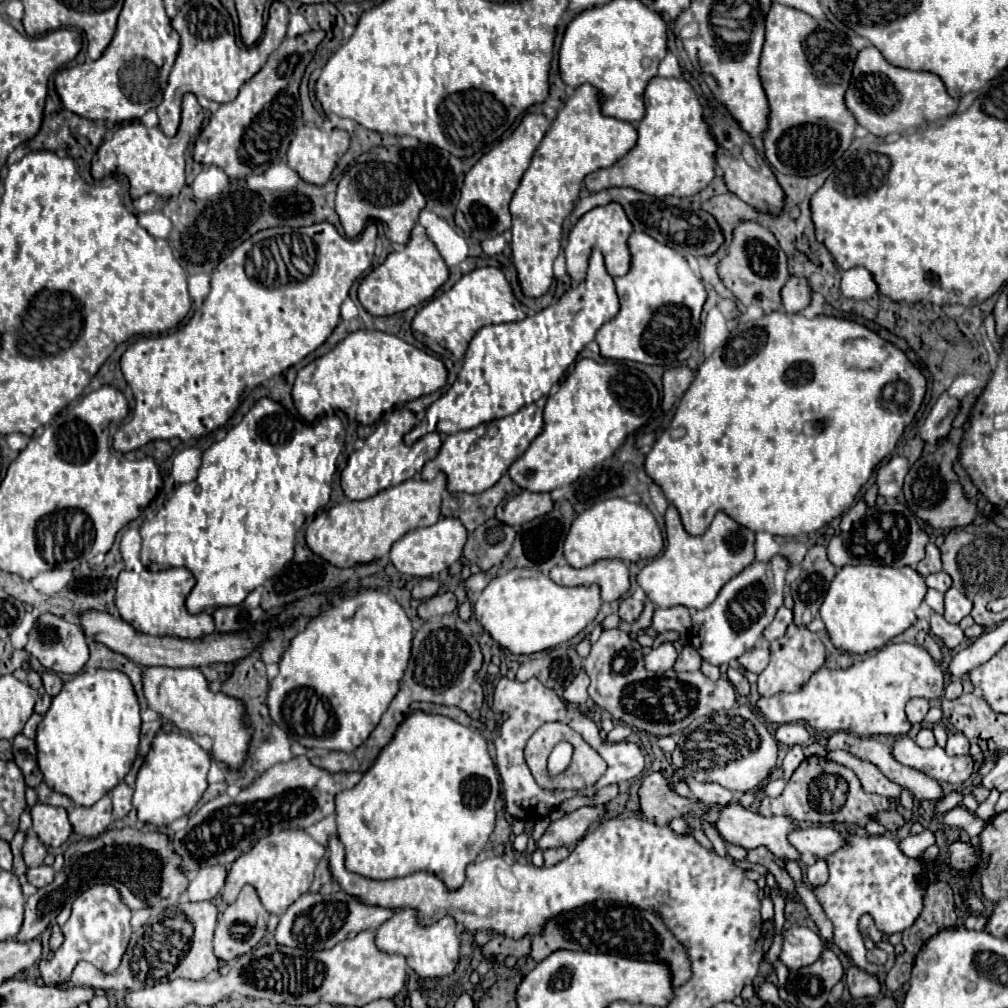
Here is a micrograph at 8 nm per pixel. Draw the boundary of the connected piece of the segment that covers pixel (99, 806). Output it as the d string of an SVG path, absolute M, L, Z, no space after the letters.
M110 796L100 798L94 806L88 806L88 808L86 806L74 806L72 812L68 814L68 818L70 818L70 824L72 824L76 834L86 836L86 838L100 836L114 822Z

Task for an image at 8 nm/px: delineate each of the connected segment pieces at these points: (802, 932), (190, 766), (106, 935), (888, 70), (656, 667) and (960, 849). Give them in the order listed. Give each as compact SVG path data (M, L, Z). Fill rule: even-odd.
M792 926L782 930L782 952L780 962L788 966L788 970L798 970L814 964L824 950L820 936L804 926Z
M160 732L154 738L152 750L140 768L134 786L132 804L138 810L138 820L154 826L168 826L174 820L188 816L208 788L208 770L208 752L204 752L190 736L180 732Z
M92 886L88 888L84 894L80 894L74 904L72 904L72 914L68 918L68 922L62 926L62 934L64 934L64 942L60 944L58 950L52 952L52 958L42 958L38 968L42 974L42 980L46 986L56 986L58 982L64 982L70 978L72 968L80 962L86 960L90 964L94 964L96 968L100 968L102 972L112 972L120 966L120 960L128 948L130 942L130 934L132 934L132 926L130 926L130 910L128 906L124 906L120 902L120 894L116 894L116 888L112 886Z
M874 46L862 48L858 52L858 58L854 60L854 70L852 70L852 80L850 86L846 90L846 108L852 112L852 116L856 118L856 122L860 126L864 126L870 134L884 138L886 134L902 134L910 128L918 128L922 122L934 122L940 118L948 118L956 112L958 108L958 100L954 100L946 88L944 82L932 74L932 72L912 72L912 70L904 70L904 68L896 68L892 66Z
M664 642L664 644L656 646L656 648L652 648L650 654L644 658L646 670L650 670L650 672L664 672L664 670L670 670L670 668L674 666L676 658L678 658L676 648L674 648L672 644Z
M966 842L950 844L948 852L950 852L950 866L954 874L968 874L968 870L972 870L978 864L976 848Z

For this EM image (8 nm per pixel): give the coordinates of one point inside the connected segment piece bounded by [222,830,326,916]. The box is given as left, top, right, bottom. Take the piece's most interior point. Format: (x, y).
(281, 866)

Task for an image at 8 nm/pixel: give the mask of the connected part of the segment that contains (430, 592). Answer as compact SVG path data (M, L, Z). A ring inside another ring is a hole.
M422 578L418 584L414 584L414 588L412 588L412 598L416 598L416 600L432 598L432 596L438 594L440 586L442 586L442 584L440 584L438 580L434 580L434 578Z

